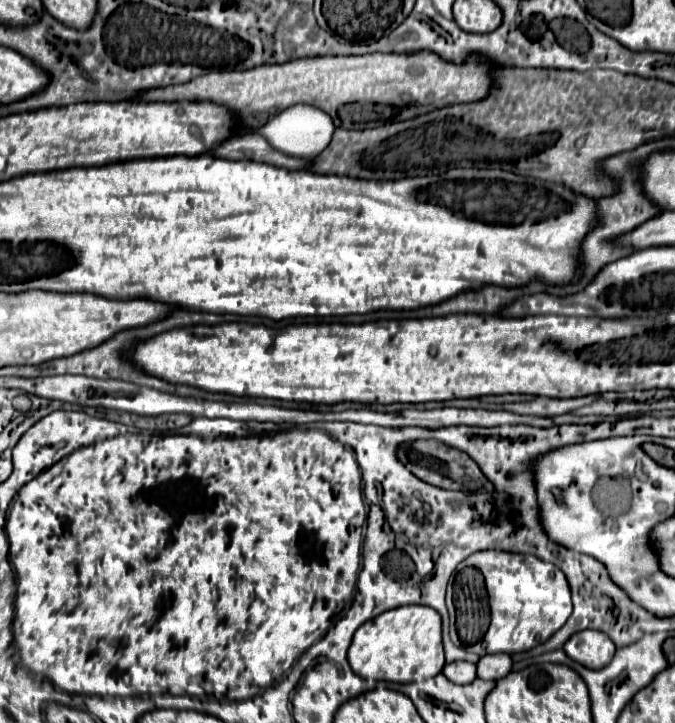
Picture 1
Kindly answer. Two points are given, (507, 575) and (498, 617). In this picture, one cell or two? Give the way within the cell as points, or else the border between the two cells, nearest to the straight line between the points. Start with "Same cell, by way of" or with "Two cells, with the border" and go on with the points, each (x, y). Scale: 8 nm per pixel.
Same cell, by way of (496, 615)

